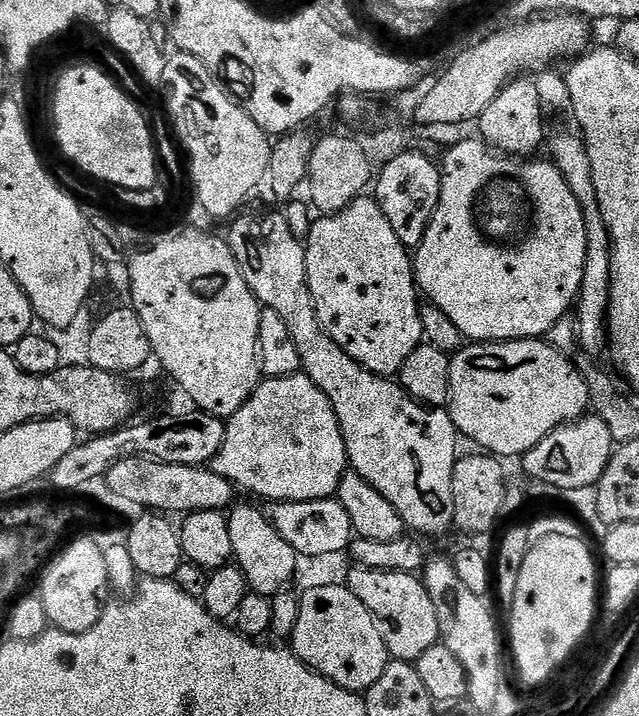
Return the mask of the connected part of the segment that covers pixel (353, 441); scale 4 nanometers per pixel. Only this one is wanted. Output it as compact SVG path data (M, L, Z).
M268 212L265 216L243 216L231 221L232 233L227 233L226 236L228 244L246 278L246 286L250 286L256 300L261 306L277 312L282 322L286 322L290 338L294 338L294 346L298 346L302 372L313 380L314 385L331 402L341 426L351 471L366 478L366 482L370 482L370 486L374 486L374 490L378 490L378 494L382 494L382 498L386 498L386 502L390 502L390 506L394 506L394 510L402 514L402 522L409 533L429 538L428 536L444 536L448 531L453 531L452 479L458 459L458 433L452 415L444 408L430 408L419 404L395 379L375 376L370 370L354 362L354 358L350 358L350 354L346 354L346 350L342 350L342 346L334 342L334 338L324 333L324 327L318 322L306 278L304 244L301 237L299 240L292 233L287 218L276 212Z

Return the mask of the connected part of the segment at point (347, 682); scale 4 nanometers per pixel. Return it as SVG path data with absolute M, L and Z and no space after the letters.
M343 583L320 584L302 592L290 647L306 666L357 694L367 693L368 688L382 678L382 670L386 670L390 663L386 642L378 630L376 619Z

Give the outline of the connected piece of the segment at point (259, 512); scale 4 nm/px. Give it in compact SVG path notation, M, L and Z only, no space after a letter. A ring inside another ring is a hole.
M238 504L227 513L230 546L235 563L244 571L251 591L271 598L291 585L288 583L291 582L298 563L296 551L290 546L290 542L286 542L286 538L282 538L263 507L260 509L252 504Z

